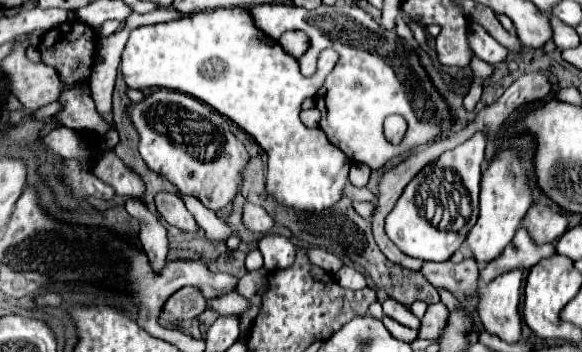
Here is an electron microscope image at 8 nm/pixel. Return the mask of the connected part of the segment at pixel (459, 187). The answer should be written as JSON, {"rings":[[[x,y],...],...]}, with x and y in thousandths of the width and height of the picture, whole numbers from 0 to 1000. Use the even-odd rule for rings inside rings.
{"rings":[[[818,381],[804,403],[763,432],[753,455],[725,477],[715,506],[694,534],[694,551],[680,574],[677,597],[663,614],[667,676],[701,727],[722,739],[759,744],[770,739],[821,619],[821,545],[825,545],[825,472],[832,455],[835,392]],[[804,574],[808,608],[794,602]]]}

